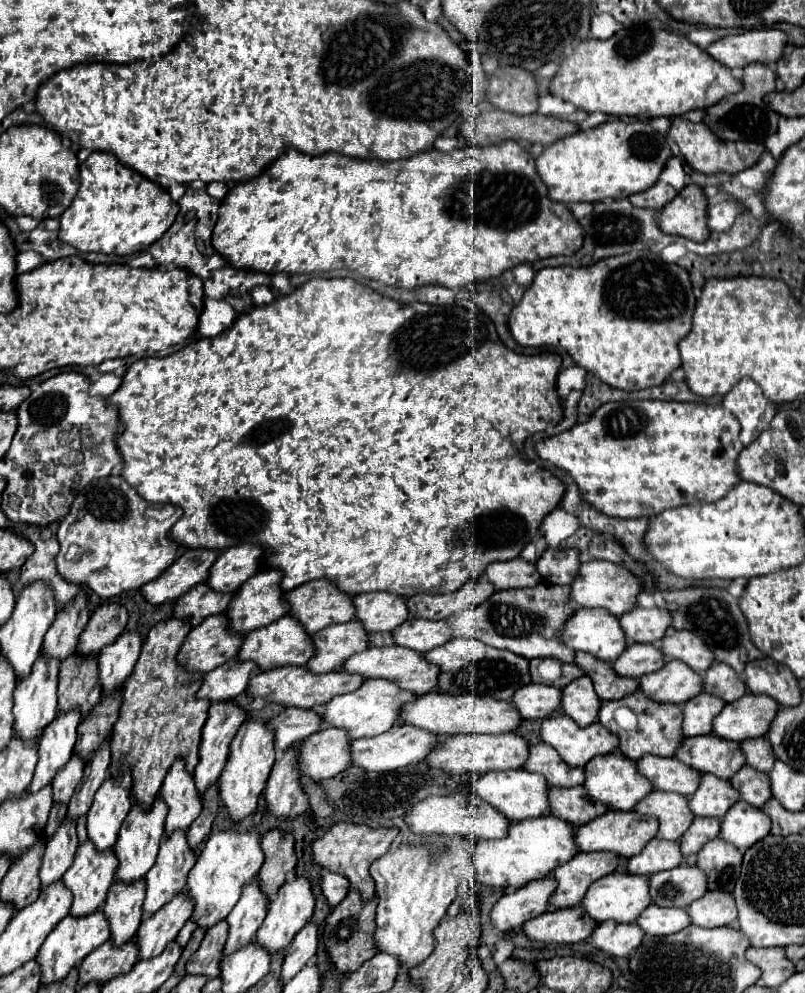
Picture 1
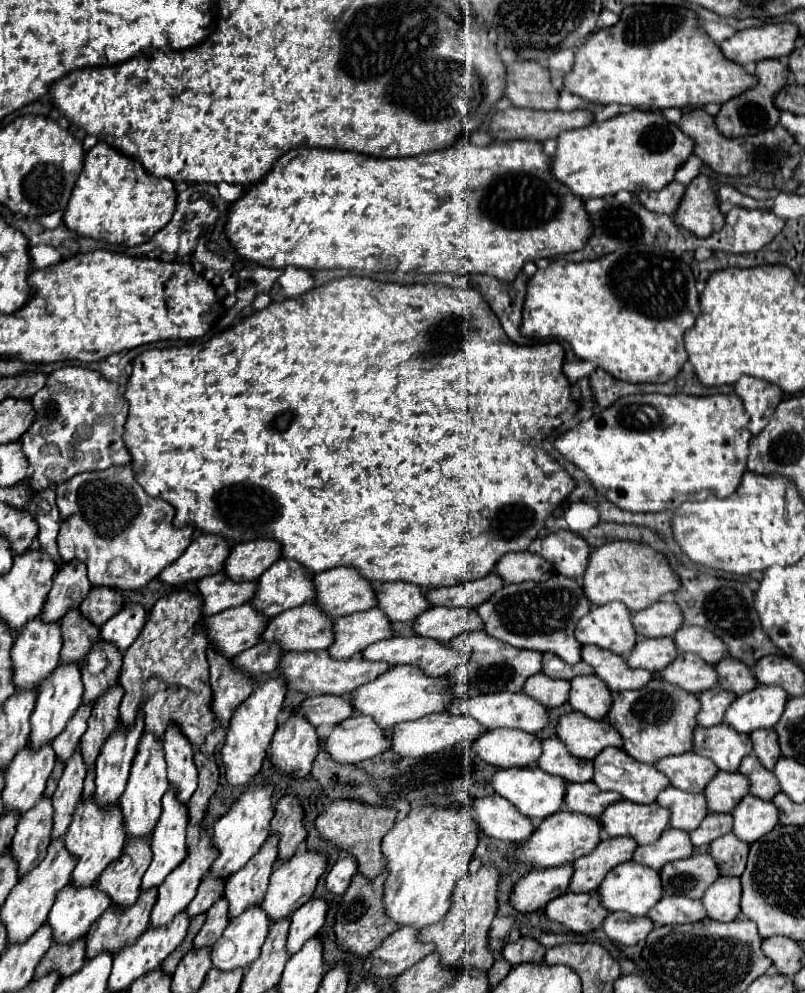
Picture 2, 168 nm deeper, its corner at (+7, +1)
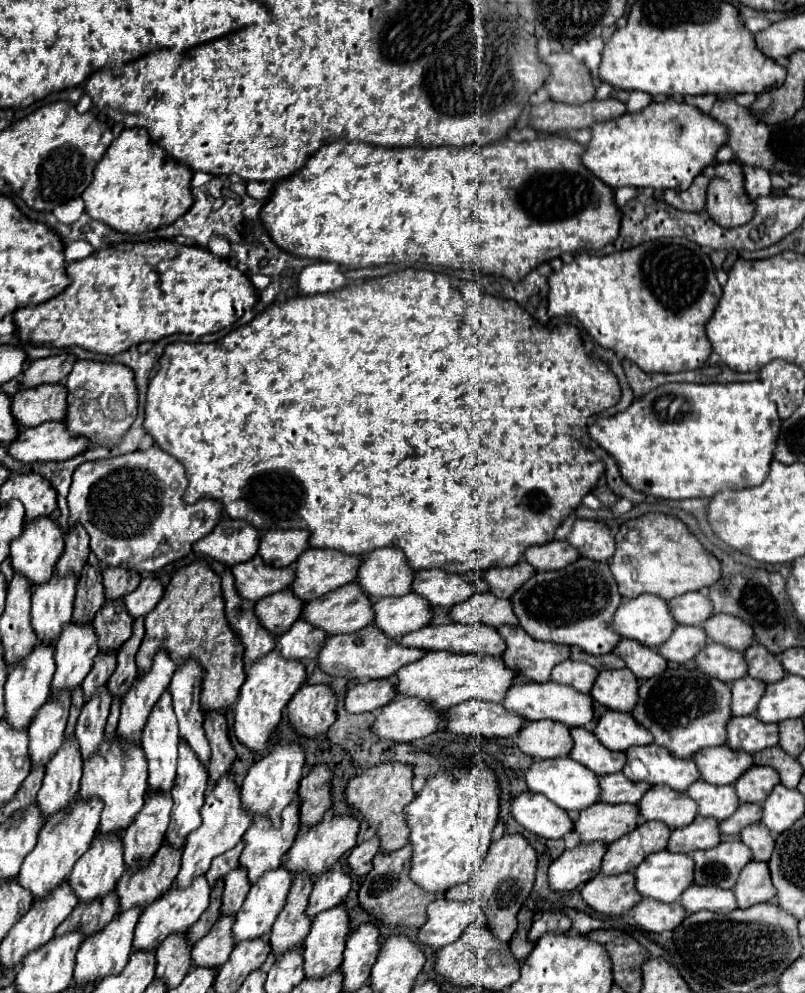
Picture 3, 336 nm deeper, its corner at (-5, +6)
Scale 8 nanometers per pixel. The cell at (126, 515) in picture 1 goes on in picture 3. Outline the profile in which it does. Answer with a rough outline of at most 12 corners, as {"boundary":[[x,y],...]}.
{"boundary":[[158,446],[76,468],[70,522],[106,566],[188,556],[222,504]]}

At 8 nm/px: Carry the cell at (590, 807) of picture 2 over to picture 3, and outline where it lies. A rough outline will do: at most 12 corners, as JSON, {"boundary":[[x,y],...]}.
{"boundary":[[622,772],[600,778],[602,802],[638,804],[650,784]]}

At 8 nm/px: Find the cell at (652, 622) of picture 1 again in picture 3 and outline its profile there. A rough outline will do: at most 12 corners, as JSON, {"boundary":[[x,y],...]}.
{"boundary":[[704,592],[668,602],[678,624],[702,626],[714,614]]}

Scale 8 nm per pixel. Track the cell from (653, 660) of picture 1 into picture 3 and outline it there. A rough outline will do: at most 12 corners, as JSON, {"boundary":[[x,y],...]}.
{"boundary":[[680,624],[660,654],[676,664],[706,646],[700,626]]}

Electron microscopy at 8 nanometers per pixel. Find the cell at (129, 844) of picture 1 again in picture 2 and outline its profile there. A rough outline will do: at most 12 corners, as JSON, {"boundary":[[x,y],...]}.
{"boundary":[[142,735],[120,797],[126,839],[152,835],[166,779],[162,743]]}

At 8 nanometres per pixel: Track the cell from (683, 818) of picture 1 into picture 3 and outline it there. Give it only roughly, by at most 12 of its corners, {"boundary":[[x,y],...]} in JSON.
{"boundary":[[698,780],[686,792],[698,814],[726,820],[740,806],[734,786]]}

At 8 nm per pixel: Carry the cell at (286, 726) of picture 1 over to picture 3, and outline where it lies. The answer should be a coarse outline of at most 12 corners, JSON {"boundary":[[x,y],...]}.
{"boundary":[[366,680],[346,694],[346,710],[372,712],[398,696],[390,680]]}

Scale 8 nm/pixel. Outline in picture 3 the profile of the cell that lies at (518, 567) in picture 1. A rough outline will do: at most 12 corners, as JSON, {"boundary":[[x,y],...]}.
{"boundary":[[566,540],[530,546],[524,554],[538,572],[564,568],[580,558]]}

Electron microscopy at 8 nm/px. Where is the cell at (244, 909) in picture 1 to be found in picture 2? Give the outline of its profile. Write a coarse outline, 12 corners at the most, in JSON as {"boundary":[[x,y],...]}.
{"boundary":[[278,839],[226,881],[228,919],[262,903]]}

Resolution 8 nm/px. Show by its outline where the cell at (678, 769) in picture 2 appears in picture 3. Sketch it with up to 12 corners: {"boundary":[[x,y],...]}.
{"boundary":[[728,746],[694,756],[710,784],[734,784],[754,766],[750,754]]}

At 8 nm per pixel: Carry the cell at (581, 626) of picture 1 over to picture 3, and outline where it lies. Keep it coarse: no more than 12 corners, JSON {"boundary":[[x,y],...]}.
{"boundary":[[642,594],[616,610],[612,628],[648,648],[678,622],[664,598]]}

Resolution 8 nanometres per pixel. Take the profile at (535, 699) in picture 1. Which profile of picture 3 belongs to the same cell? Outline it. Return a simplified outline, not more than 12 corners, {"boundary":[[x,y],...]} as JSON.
{"boundary":[[566,660],[552,670],[554,682],[586,694],[598,670],[586,662]]}

